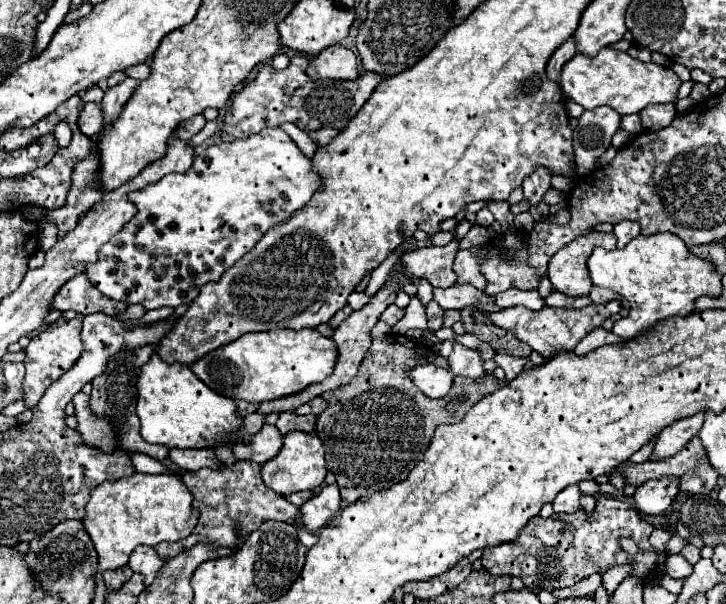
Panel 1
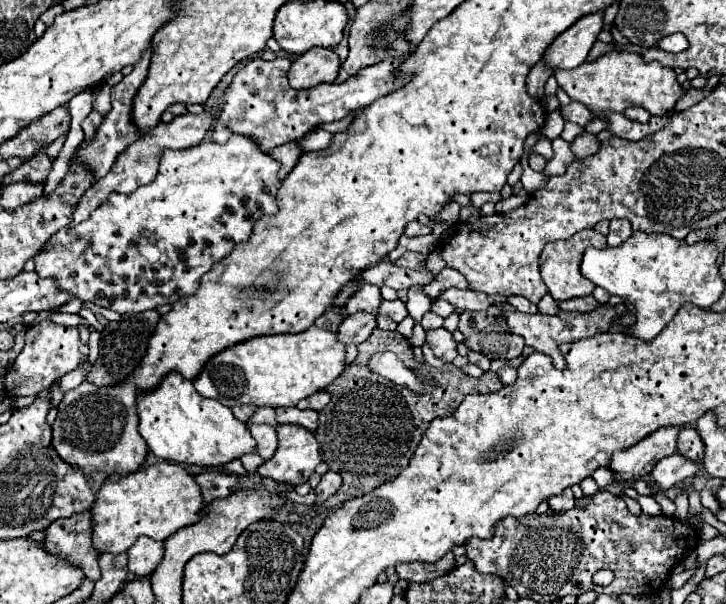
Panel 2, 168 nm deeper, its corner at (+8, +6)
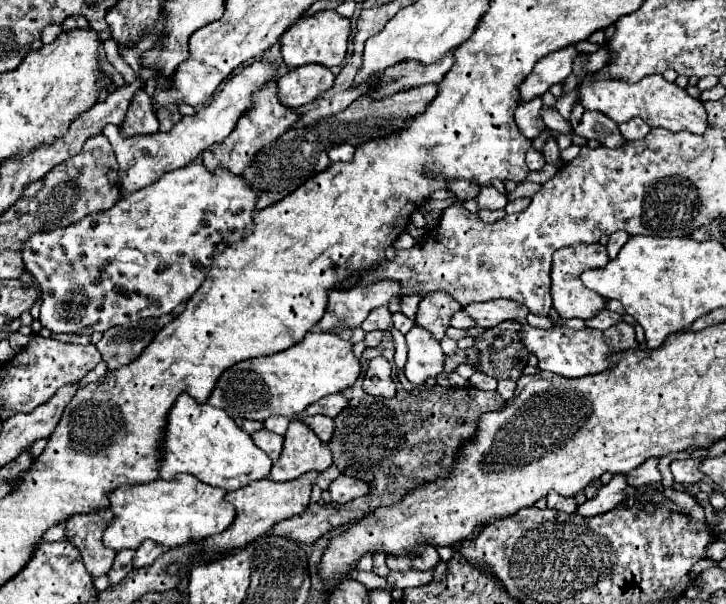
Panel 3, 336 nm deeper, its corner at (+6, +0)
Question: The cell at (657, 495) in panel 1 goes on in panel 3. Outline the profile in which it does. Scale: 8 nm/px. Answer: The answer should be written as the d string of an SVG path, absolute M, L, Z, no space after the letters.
M696 458L672 462L670 468L672 468L674 482L680 482L680 484L696 484L696 482L700 482L704 476L702 476L698 464L700 464L700 460L696 460Z

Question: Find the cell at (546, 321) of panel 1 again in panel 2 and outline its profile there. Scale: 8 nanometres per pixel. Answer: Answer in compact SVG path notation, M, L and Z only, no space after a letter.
M600 304L596 310L584 312L584 314L582 312L564 312L564 310L560 310L554 316L542 314L542 312L524 314L524 312L518 312L518 310L510 308L510 306L504 306L504 318L506 318L510 330L514 334L522 336L526 340L526 344L532 346L536 352L548 354L554 360L556 368L564 368L564 356L558 350L560 344L564 344L564 342L576 342L576 340L582 340L582 338L590 338L590 336L594 336L598 332L606 332L616 316L618 316L618 312L610 304Z

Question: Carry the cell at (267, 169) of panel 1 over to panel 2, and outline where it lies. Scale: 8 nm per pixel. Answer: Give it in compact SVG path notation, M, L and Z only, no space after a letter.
M234 134L226 144L202 142L188 150L164 150L154 182L140 186L132 194L114 192L88 220L72 228L72 234L80 238L74 238L66 248L56 246L52 250L40 250L34 256L36 272L44 278L54 276L60 288L72 292L76 298L106 306L118 314L174 304L182 296L194 294L202 274L216 262L222 262L236 244L250 238L254 222L278 210L276 192L282 184L278 170L280 162L268 152L260 152L256 142L240 134Z

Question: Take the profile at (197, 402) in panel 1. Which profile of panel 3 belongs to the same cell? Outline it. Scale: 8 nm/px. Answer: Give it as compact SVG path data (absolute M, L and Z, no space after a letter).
M188 394L178 396L174 408L168 414L168 426L166 426L164 446L162 446L162 466L160 466L162 480L174 480L176 474L186 472L208 486L216 486L216 488L224 488L226 492L232 492L242 486L248 486L254 480L268 478L270 468L272 468L272 460L252 442L252 438L244 430L236 426L236 422L224 410L214 408L210 404L198 404Z

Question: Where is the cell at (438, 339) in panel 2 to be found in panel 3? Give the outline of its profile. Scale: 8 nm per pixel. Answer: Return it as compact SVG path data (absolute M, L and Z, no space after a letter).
M412 328L406 334L406 344L408 344L408 360L406 360L406 378L414 384L420 386L428 378L436 378L442 368L444 368L444 352L440 348L440 342L430 336L424 328Z

